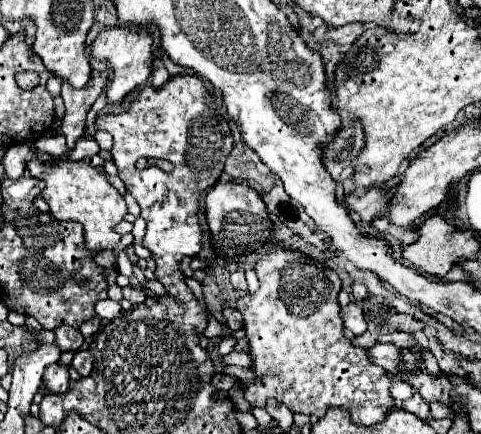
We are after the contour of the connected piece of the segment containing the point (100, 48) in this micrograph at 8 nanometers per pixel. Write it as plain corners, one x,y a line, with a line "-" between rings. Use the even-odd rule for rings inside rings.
112,28
112,30
104,30
98,34
98,38
92,42
90,48
90,56
106,62
110,72
112,72
112,82
108,86
108,102
118,106
124,102
124,98
138,86
146,84
150,78
150,70
152,70
152,38
140,30
140,34
134,28

